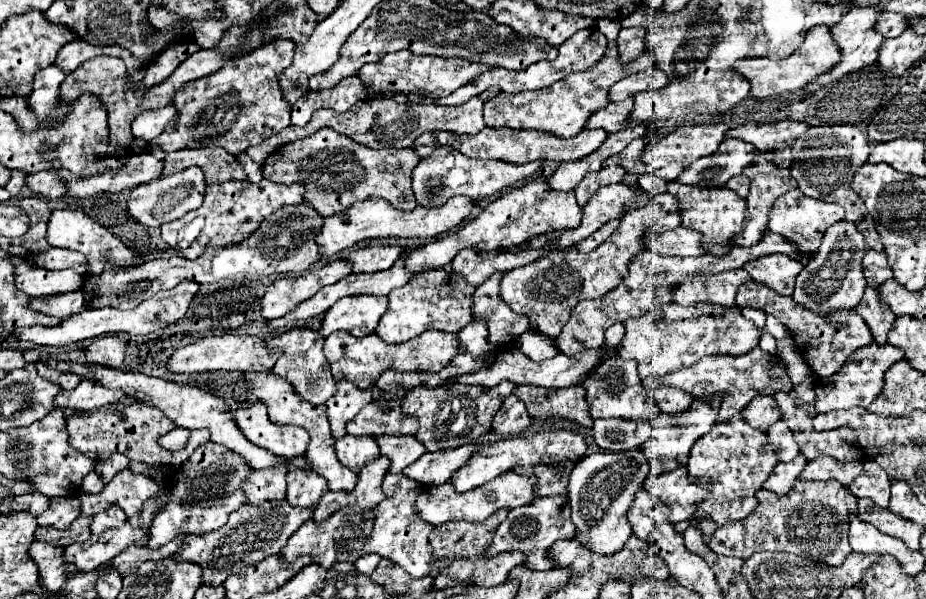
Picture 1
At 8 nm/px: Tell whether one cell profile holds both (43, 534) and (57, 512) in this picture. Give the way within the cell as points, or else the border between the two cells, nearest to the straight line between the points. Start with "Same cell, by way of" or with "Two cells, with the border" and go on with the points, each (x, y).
Two cells, with the border (38, 527), (50, 526), (51, 528), (56, 528), (57, 530), (68, 530), (77, 521)

